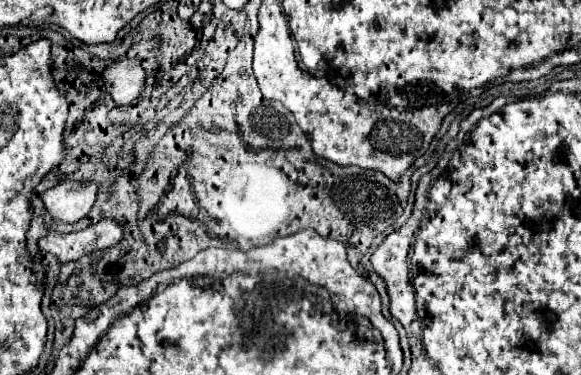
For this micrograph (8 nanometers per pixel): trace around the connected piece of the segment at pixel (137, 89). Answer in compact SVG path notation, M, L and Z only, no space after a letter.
M120 60L106 68L104 84L118 106L132 104L144 90L146 74L138 60Z

